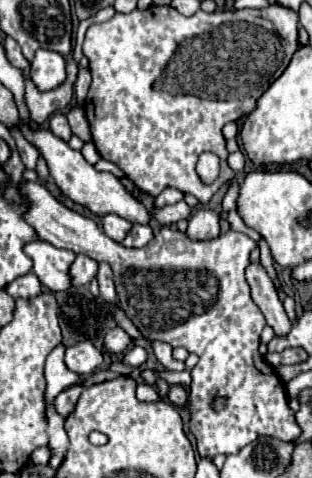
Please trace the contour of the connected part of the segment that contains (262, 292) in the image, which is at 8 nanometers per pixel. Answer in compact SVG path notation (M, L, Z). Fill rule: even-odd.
M249 262L249 268L245 268L245 278L251 290L253 302L267 318L267 324L275 330L275 334L287 334L291 330L291 322L283 310L281 300L277 298L275 286L269 280L265 268L259 262Z

